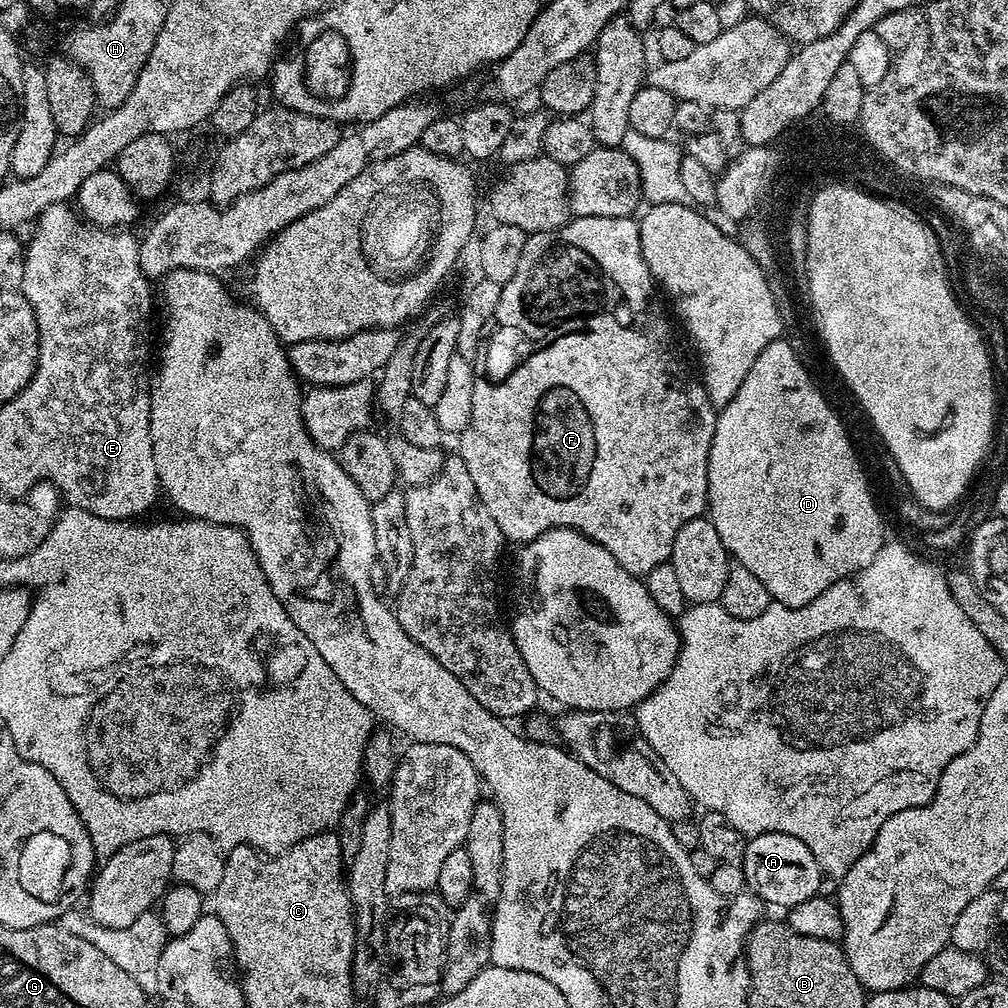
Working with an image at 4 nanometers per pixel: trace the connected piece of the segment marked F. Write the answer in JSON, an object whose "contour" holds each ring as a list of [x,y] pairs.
{"contour":[[[581,216],[569,219],[563,228],[555,232],[537,232],[529,235],[526,246],[522,250],[522,258],[518,262],[518,270],[514,270],[514,278],[503,285],[503,299],[496,308],[495,319],[510,331],[516,332],[520,324],[524,324],[525,341],[534,342],[538,338],[552,338],[552,348],[544,348],[544,352],[536,349],[536,356],[508,380],[508,384],[500,384],[500,388],[474,388],[472,413],[470,422],[459,433],[460,449],[458,455],[464,461],[466,470],[470,470],[470,478],[474,478],[474,486],[486,506],[490,510],[490,518],[498,522],[505,541],[520,540],[527,542],[535,536],[547,532],[549,528],[573,528],[583,536],[589,536],[598,542],[622,565],[631,576],[645,577],[654,566],[671,561],[674,538],[686,522],[701,519],[708,507],[708,459],[710,446],[714,442],[717,409],[708,397],[701,377],[688,369],[680,348],[676,345],[676,336],[672,333],[672,324],[656,297],[658,285],[652,275],[650,266],[642,254],[640,241],[640,225],[632,216],[618,218],[594,218]]]}

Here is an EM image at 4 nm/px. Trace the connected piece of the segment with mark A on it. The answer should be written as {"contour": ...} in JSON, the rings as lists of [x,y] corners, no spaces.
{"contour":[[[767,832],[751,837],[744,845],[744,883],[753,896],[760,897],[765,905],[773,904],[776,908],[787,910],[806,902],[806,898],[821,891],[822,873],[814,854],[806,847],[806,842],[790,834]]]}

